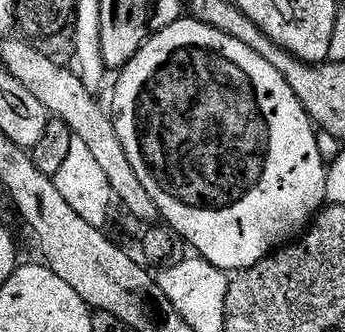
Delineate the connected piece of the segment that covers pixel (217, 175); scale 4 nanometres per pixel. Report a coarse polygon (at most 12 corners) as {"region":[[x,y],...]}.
{"region":[[182,16],[111,117],[157,213],[240,272],[326,205],[291,84]]}

